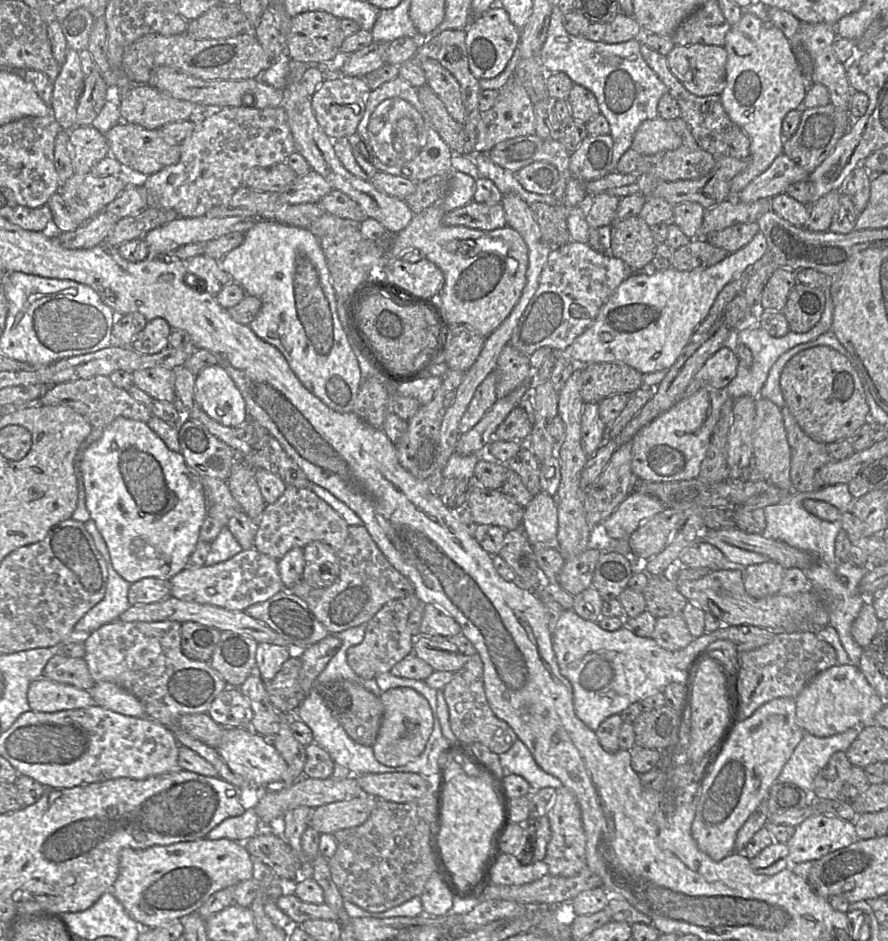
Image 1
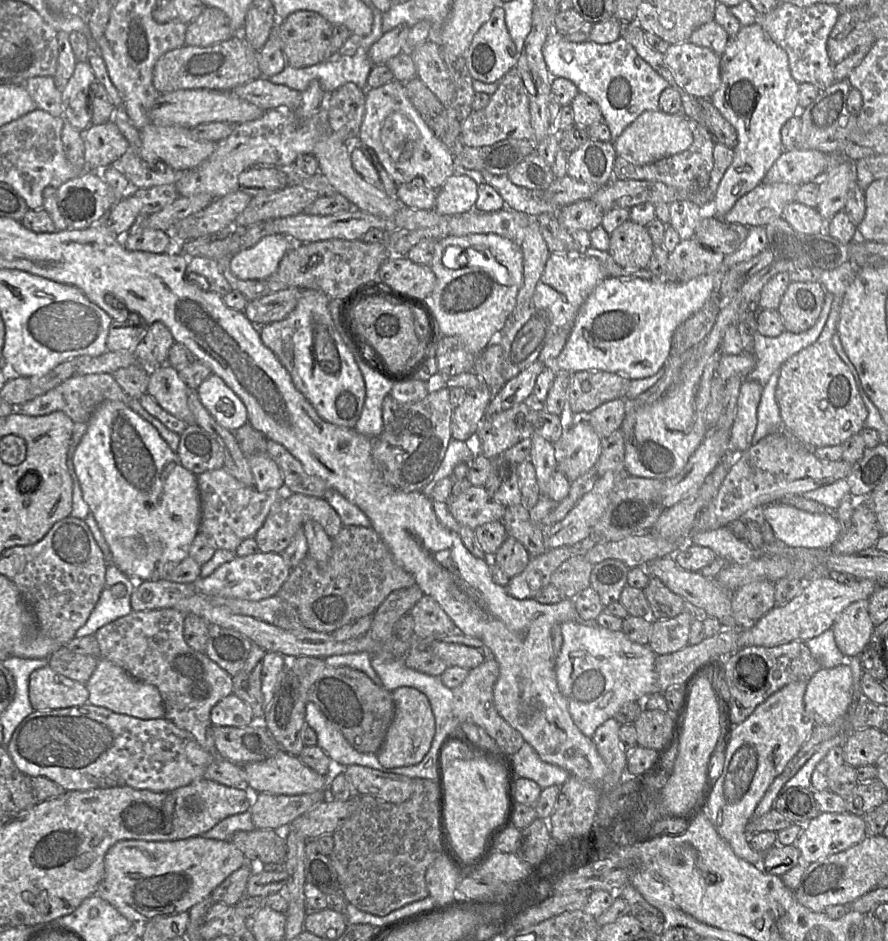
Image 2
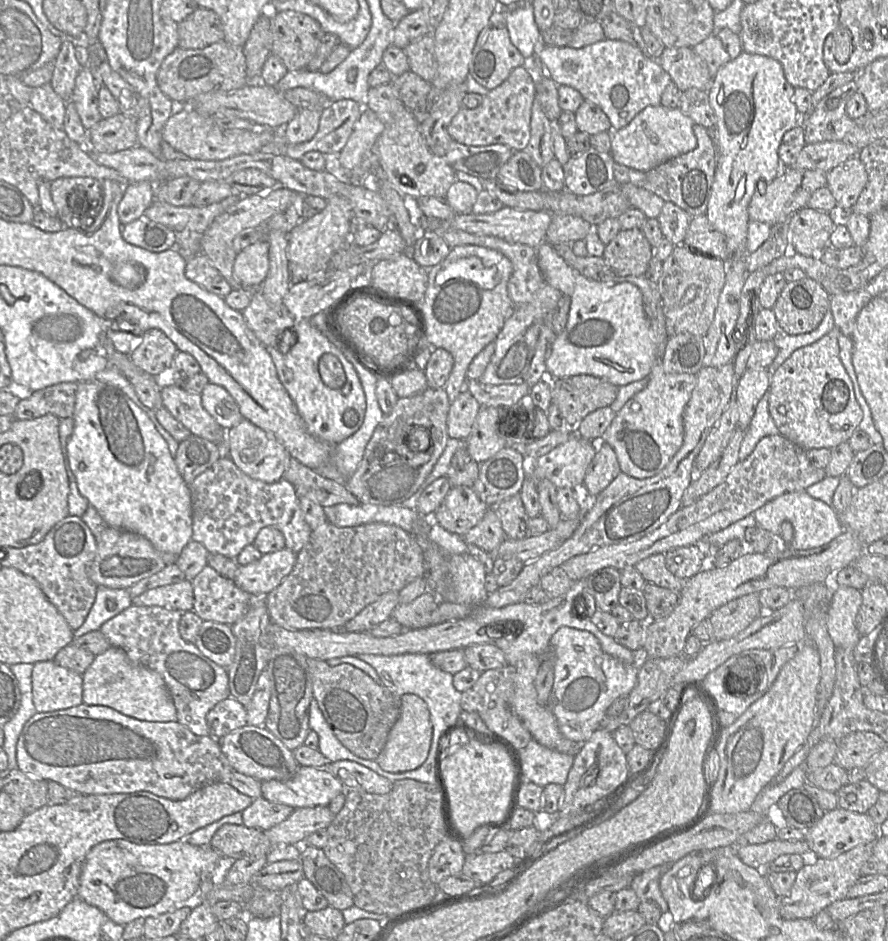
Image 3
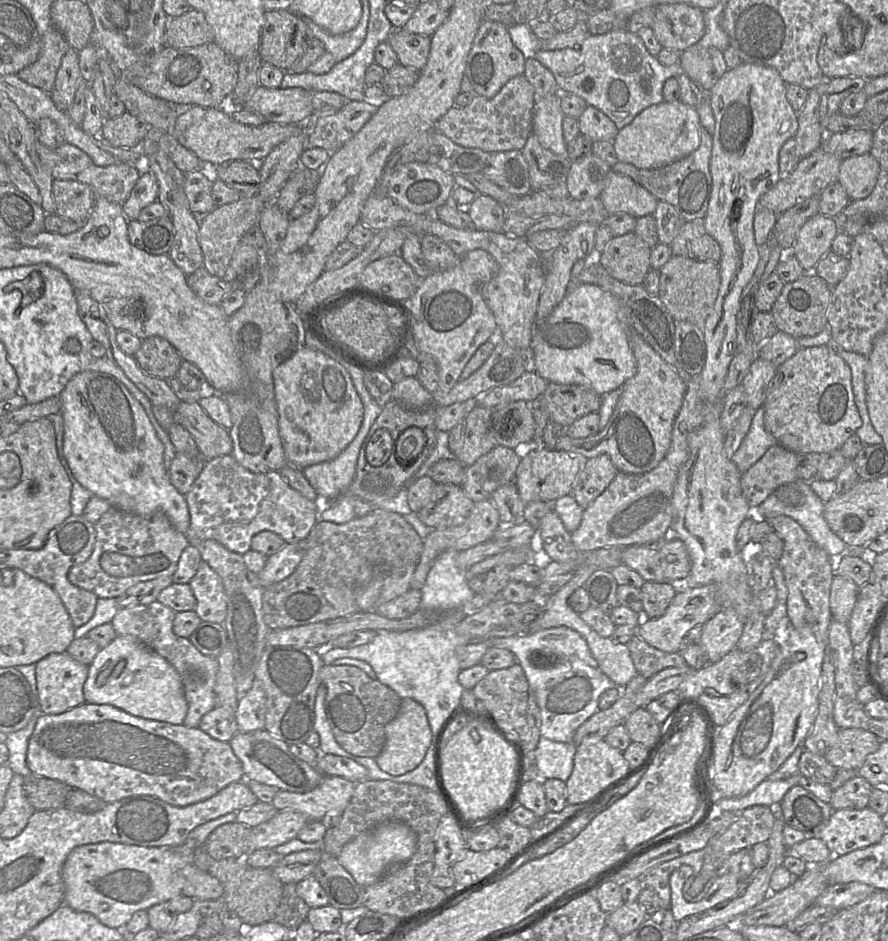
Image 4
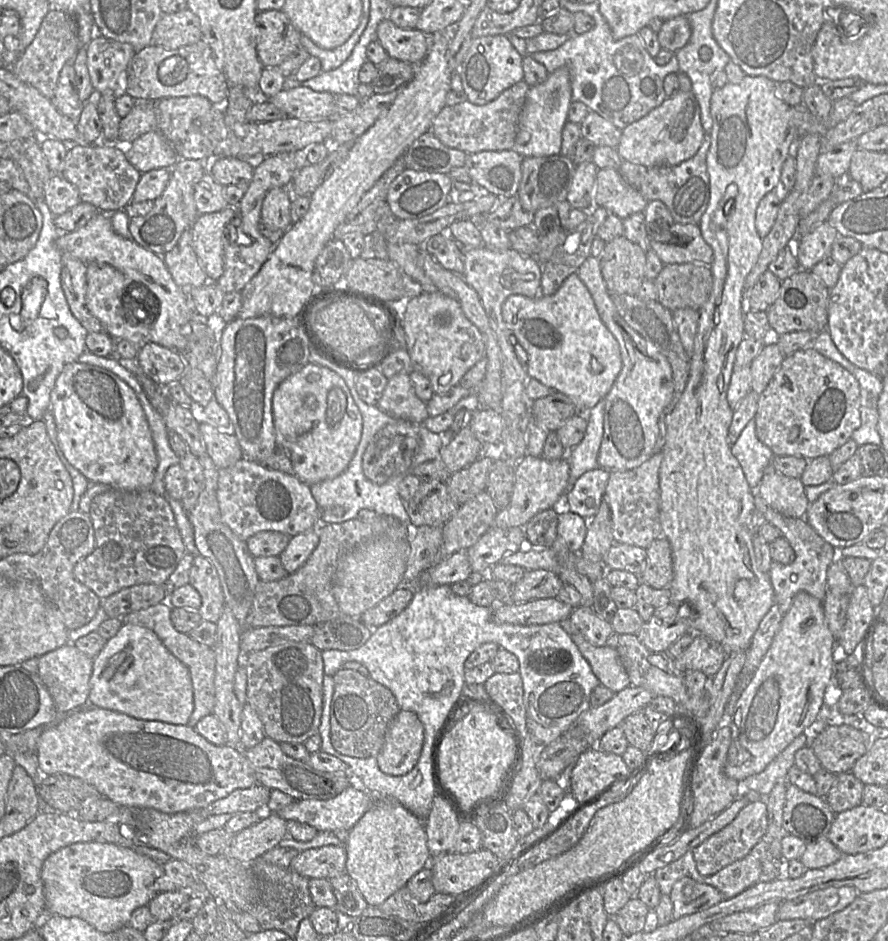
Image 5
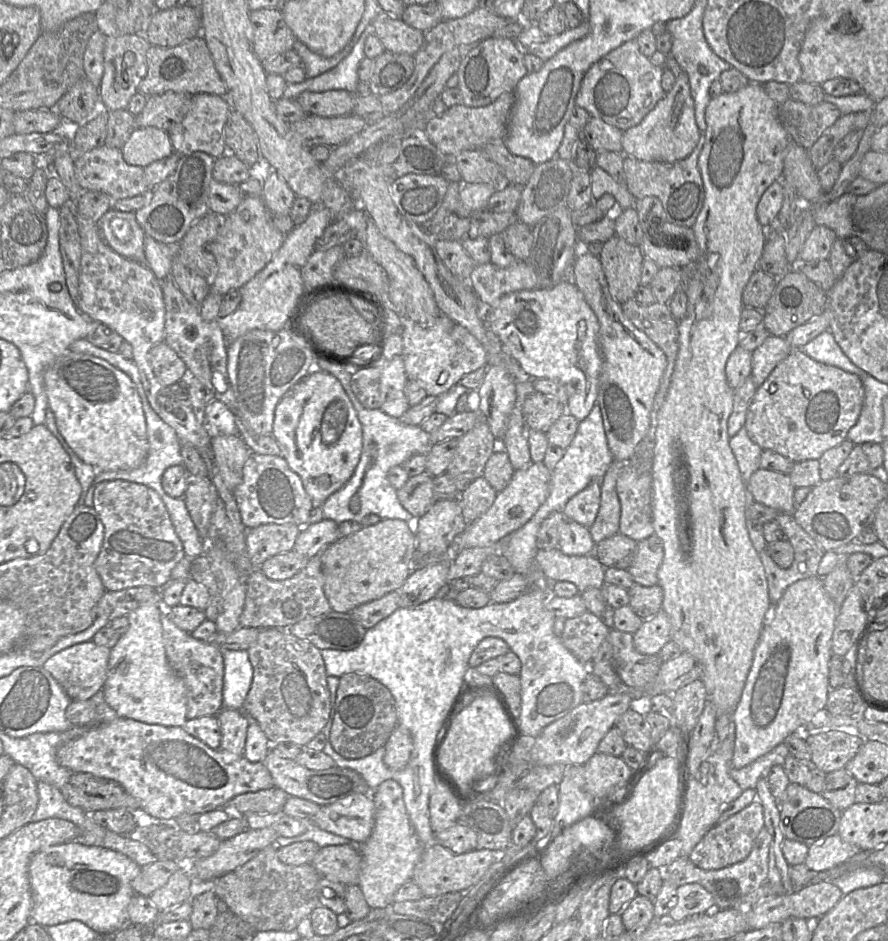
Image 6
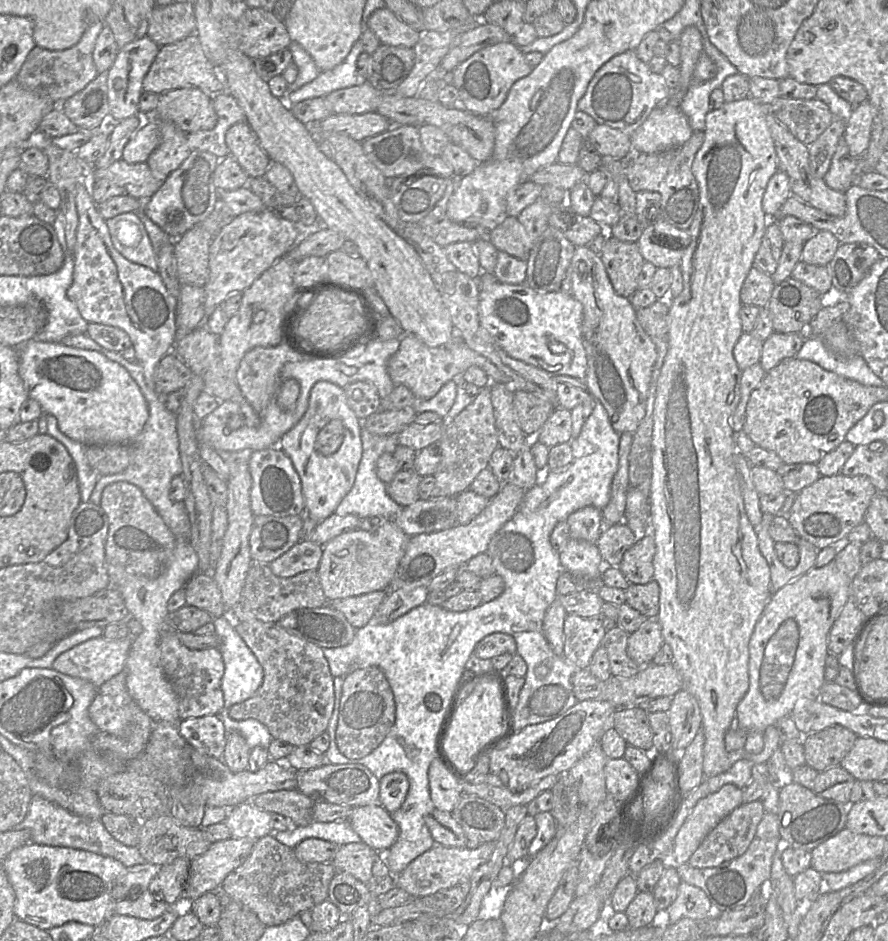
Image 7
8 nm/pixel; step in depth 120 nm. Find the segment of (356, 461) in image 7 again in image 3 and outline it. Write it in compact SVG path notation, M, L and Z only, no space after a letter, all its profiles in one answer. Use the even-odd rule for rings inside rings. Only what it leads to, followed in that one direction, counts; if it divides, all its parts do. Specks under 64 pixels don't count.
M309 319L298 320L291 330L296 335L296 342L287 353L282 353L278 349L278 347L273 347L273 346L266 347L267 352L269 353L269 355L271 356L271 358L273 360L273 363L276 367L277 375L278 375L278 378L280 380L281 384L283 385L283 387L285 388L285 390L287 391L289 396L291 397L292 401L294 402L299 415L301 416L301 418L303 419L303 421L306 425L308 432L312 436L314 436L322 441L325 441L331 445L337 445L337 444L341 443L342 441L344 441L345 439L347 439L348 437L350 437L351 435L353 435L355 432L357 432L363 423L364 416L365 416L365 410L366 410L366 397L365 397L360 379L358 377L358 374L357 374L354 366L351 364L351 362L349 360L347 360L347 358L344 356L344 354L341 352L341 350L338 349L319 330L317 330L315 327L313 327L310 324Z

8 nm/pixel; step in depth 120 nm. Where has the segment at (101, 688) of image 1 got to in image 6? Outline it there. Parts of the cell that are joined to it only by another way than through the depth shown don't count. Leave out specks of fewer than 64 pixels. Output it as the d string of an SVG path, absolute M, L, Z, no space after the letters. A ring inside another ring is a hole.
M162 603L138 607L128 614L129 629L111 648L102 691L105 702L118 717L147 724L183 727L187 719L187 689L170 665L164 646Z

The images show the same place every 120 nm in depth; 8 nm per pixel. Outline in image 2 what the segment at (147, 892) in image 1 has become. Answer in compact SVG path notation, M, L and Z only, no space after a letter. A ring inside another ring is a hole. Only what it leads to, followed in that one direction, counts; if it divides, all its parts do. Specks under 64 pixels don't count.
M202 836L173 841L121 840L105 854L104 877L94 895L109 902L134 925L143 925L156 917L187 912L246 863L244 854L226 840Z

